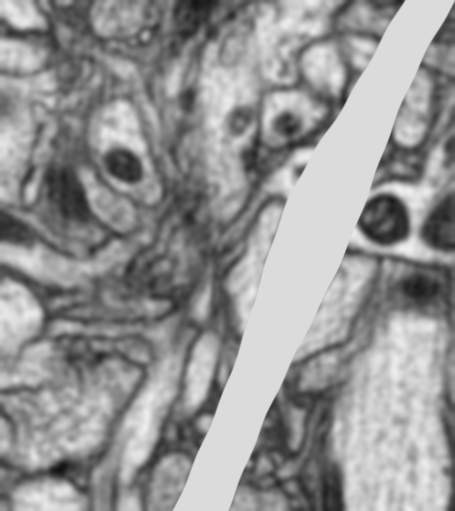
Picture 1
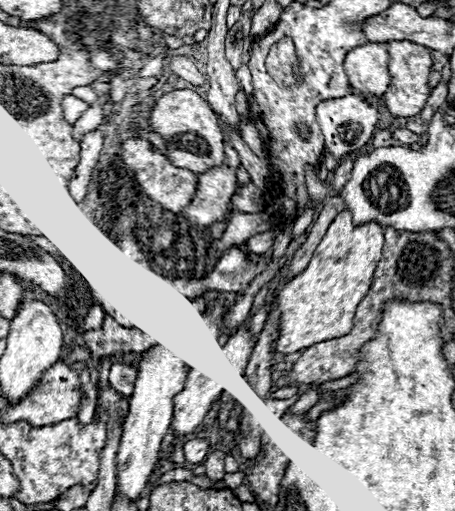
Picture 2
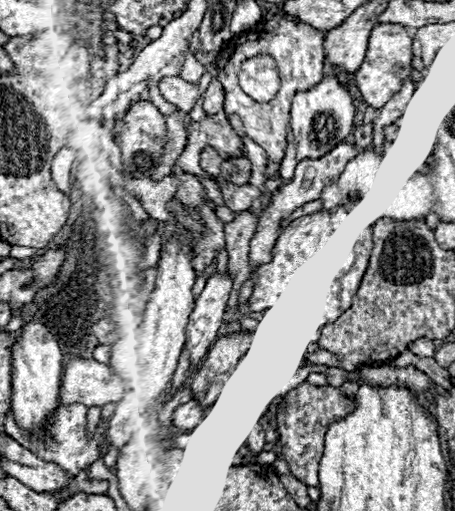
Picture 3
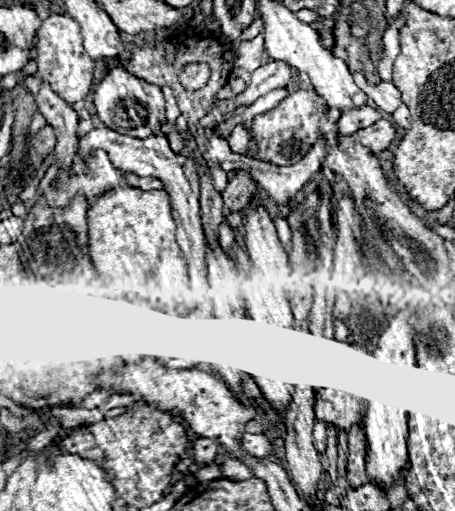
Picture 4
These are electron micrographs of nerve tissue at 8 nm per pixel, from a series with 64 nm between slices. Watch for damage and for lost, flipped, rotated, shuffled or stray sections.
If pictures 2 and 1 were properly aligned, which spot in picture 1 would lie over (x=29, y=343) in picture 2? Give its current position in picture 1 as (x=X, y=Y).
(x=11, y=322)

